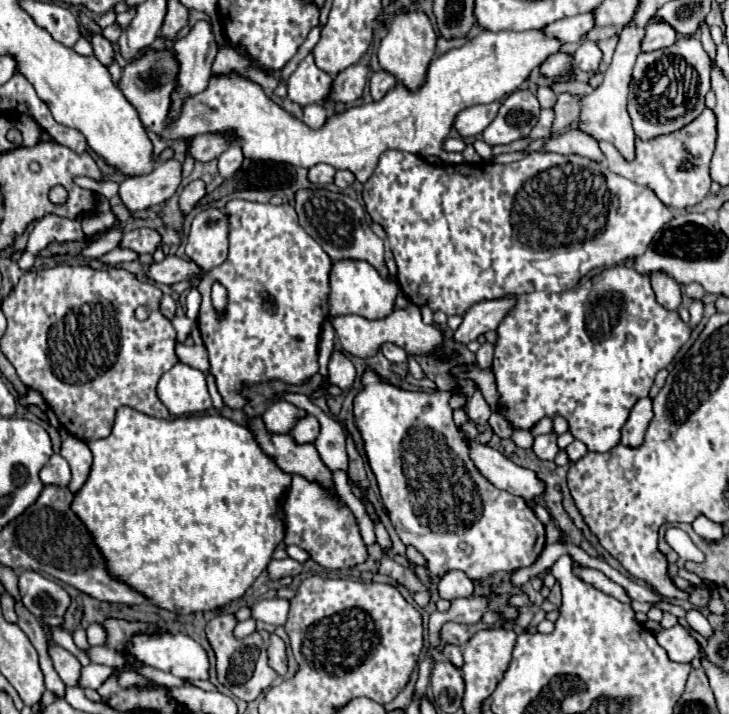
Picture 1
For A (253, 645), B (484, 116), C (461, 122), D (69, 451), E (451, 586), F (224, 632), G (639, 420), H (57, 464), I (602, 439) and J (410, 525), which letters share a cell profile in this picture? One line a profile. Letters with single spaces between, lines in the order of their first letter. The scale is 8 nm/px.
A F
B C
D
E
G
H
I
J

